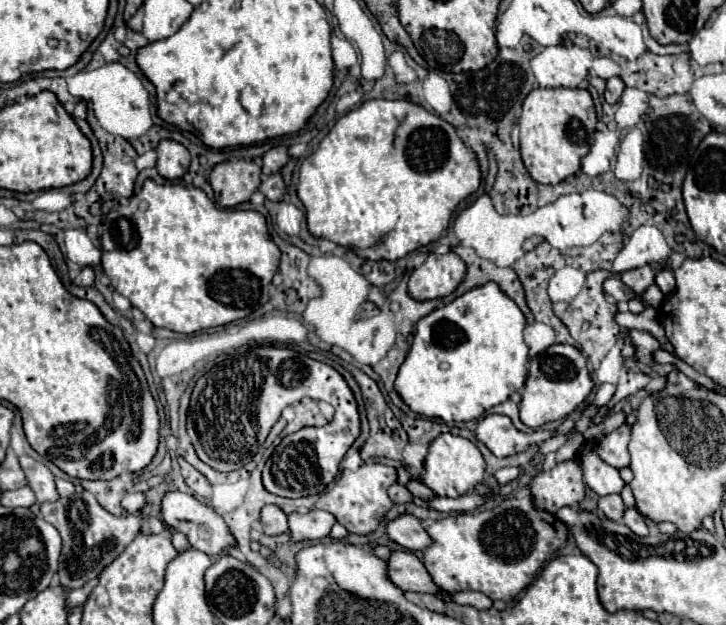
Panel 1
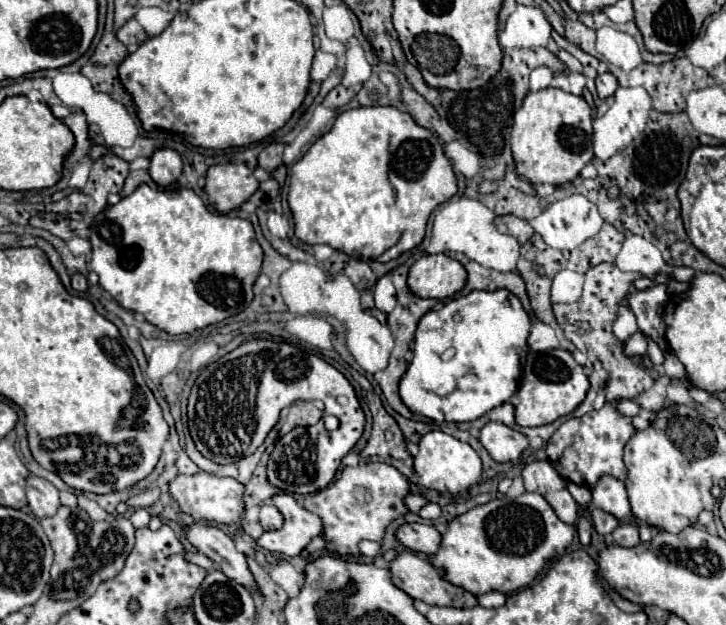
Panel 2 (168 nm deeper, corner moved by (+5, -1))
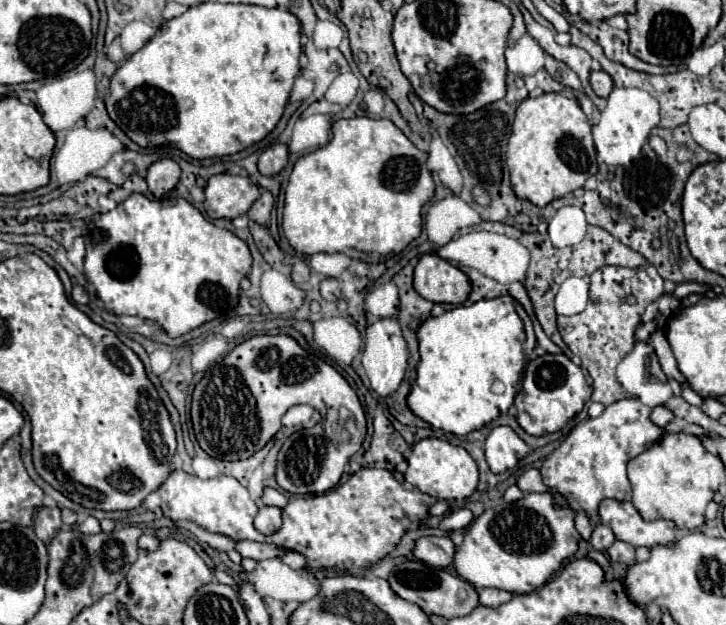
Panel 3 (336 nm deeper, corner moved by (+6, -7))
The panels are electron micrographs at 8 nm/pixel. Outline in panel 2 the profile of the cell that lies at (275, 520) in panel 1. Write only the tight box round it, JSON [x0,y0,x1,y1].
[259,503,283,531]

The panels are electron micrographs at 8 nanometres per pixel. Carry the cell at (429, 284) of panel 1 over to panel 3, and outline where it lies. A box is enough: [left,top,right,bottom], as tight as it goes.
[414,253,470,303]

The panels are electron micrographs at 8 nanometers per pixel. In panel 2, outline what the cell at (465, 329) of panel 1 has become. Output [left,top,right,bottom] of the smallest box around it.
[399,289,531,423]

